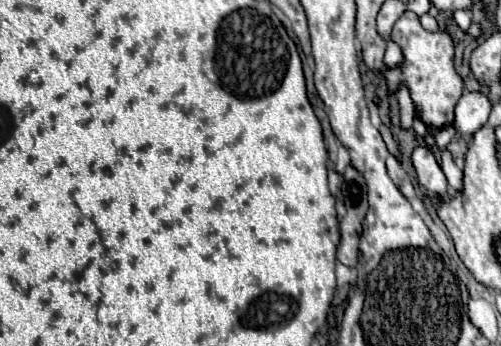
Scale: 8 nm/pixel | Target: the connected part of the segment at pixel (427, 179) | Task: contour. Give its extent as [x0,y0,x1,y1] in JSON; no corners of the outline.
[413,146,449,196]

